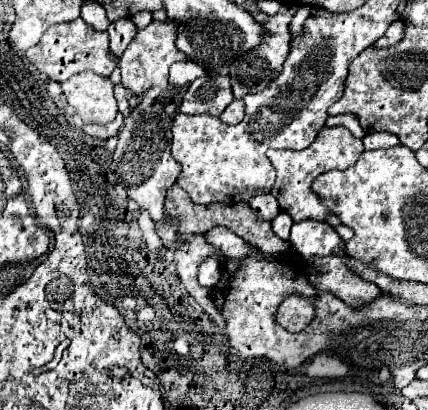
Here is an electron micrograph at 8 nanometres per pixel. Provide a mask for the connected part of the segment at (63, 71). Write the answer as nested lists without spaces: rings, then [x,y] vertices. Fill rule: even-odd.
[[[76,18],[66,24],[54,24],[52,28],[48,28],[42,40],[34,48],[26,50],[26,56],[30,60],[42,60],[42,72],[52,80],[64,82],[84,70],[92,70],[100,76],[110,76],[116,68],[116,62],[108,56],[108,32],[96,32],[82,18]],[[74,40],[78,40],[78,44],[74,44]]]

